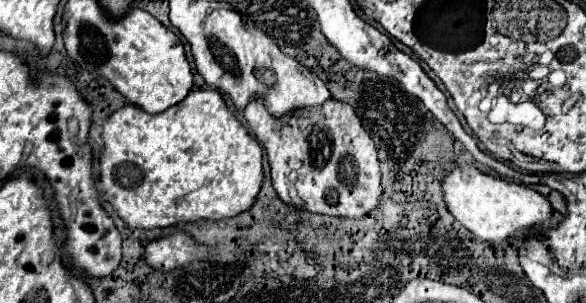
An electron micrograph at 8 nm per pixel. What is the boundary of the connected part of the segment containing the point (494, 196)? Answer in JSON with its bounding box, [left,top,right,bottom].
[442,166,552,244]

